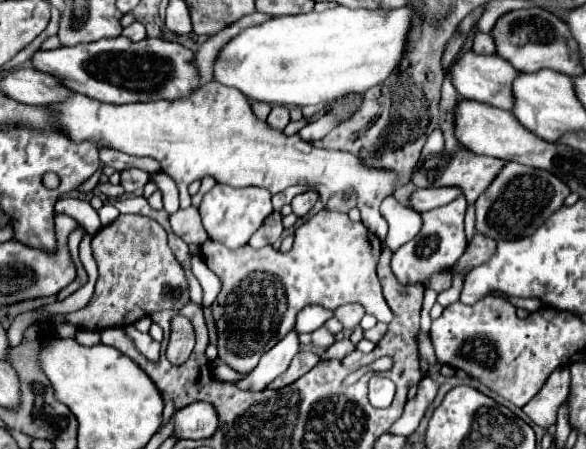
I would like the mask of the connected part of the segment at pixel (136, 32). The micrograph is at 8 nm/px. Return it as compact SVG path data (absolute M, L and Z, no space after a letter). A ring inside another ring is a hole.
M133 22L131 26L123 28L121 36L129 38L129 40L143 40L143 38L145 38L145 26L143 26L141 22Z

